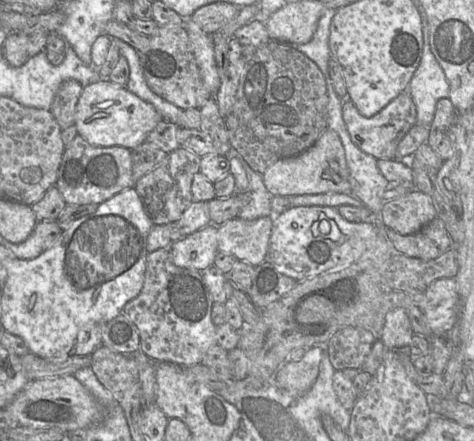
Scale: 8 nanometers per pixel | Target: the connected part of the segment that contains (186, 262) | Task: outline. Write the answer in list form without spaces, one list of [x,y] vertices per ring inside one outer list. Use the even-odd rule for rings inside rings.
[[[210,224],[172,242],[169,252],[174,265],[198,271],[212,266],[218,252],[217,228]]]

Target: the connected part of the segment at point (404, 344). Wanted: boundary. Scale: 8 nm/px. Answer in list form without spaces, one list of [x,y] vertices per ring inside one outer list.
[[[396,308],[386,314],[379,339],[388,350],[408,350],[414,334],[405,310]]]

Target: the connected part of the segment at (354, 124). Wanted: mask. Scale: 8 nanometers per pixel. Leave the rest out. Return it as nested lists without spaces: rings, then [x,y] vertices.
[[[407,91],[401,92],[382,110],[371,117],[360,114],[349,100],[342,103],[342,116],[352,142],[364,153],[376,159],[392,160],[395,158],[397,145],[405,134],[417,123],[415,103]]]

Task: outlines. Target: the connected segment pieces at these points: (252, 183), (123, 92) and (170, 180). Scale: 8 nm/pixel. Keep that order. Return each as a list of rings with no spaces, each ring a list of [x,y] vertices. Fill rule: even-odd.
[[[239,157],[248,177],[249,186],[247,191],[251,196],[250,202],[242,207],[238,213],[239,219],[255,220],[261,217],[273,215],[271,211],[272,195],[267,190],[262,174],[250,168],[250,166]]]
[[[102,80],[84,86],[77,102],[74,125],[78,134],[92,146],[118,146],[132,150],[146,141],[148,134],[161,120],[152,104],[124,86]]]
[[[179,147],[168,153],[157,167],[134,183],[133,188],[138,193],[144,210],[154,225],[166,225],[178,221],[193,202],[191,185],[194,175],[200,172],[200,162],[199,155]]]

